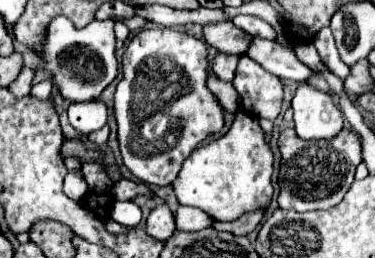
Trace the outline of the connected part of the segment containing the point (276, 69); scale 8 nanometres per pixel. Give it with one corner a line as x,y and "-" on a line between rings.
253,36
253,44
249,46
247,56
251,56
255,62
259,62
265,70
279,78
287,80
307,80
311,76
311,70
297,60
295,52
291,48
283,48
275,40
265,40
259,36

